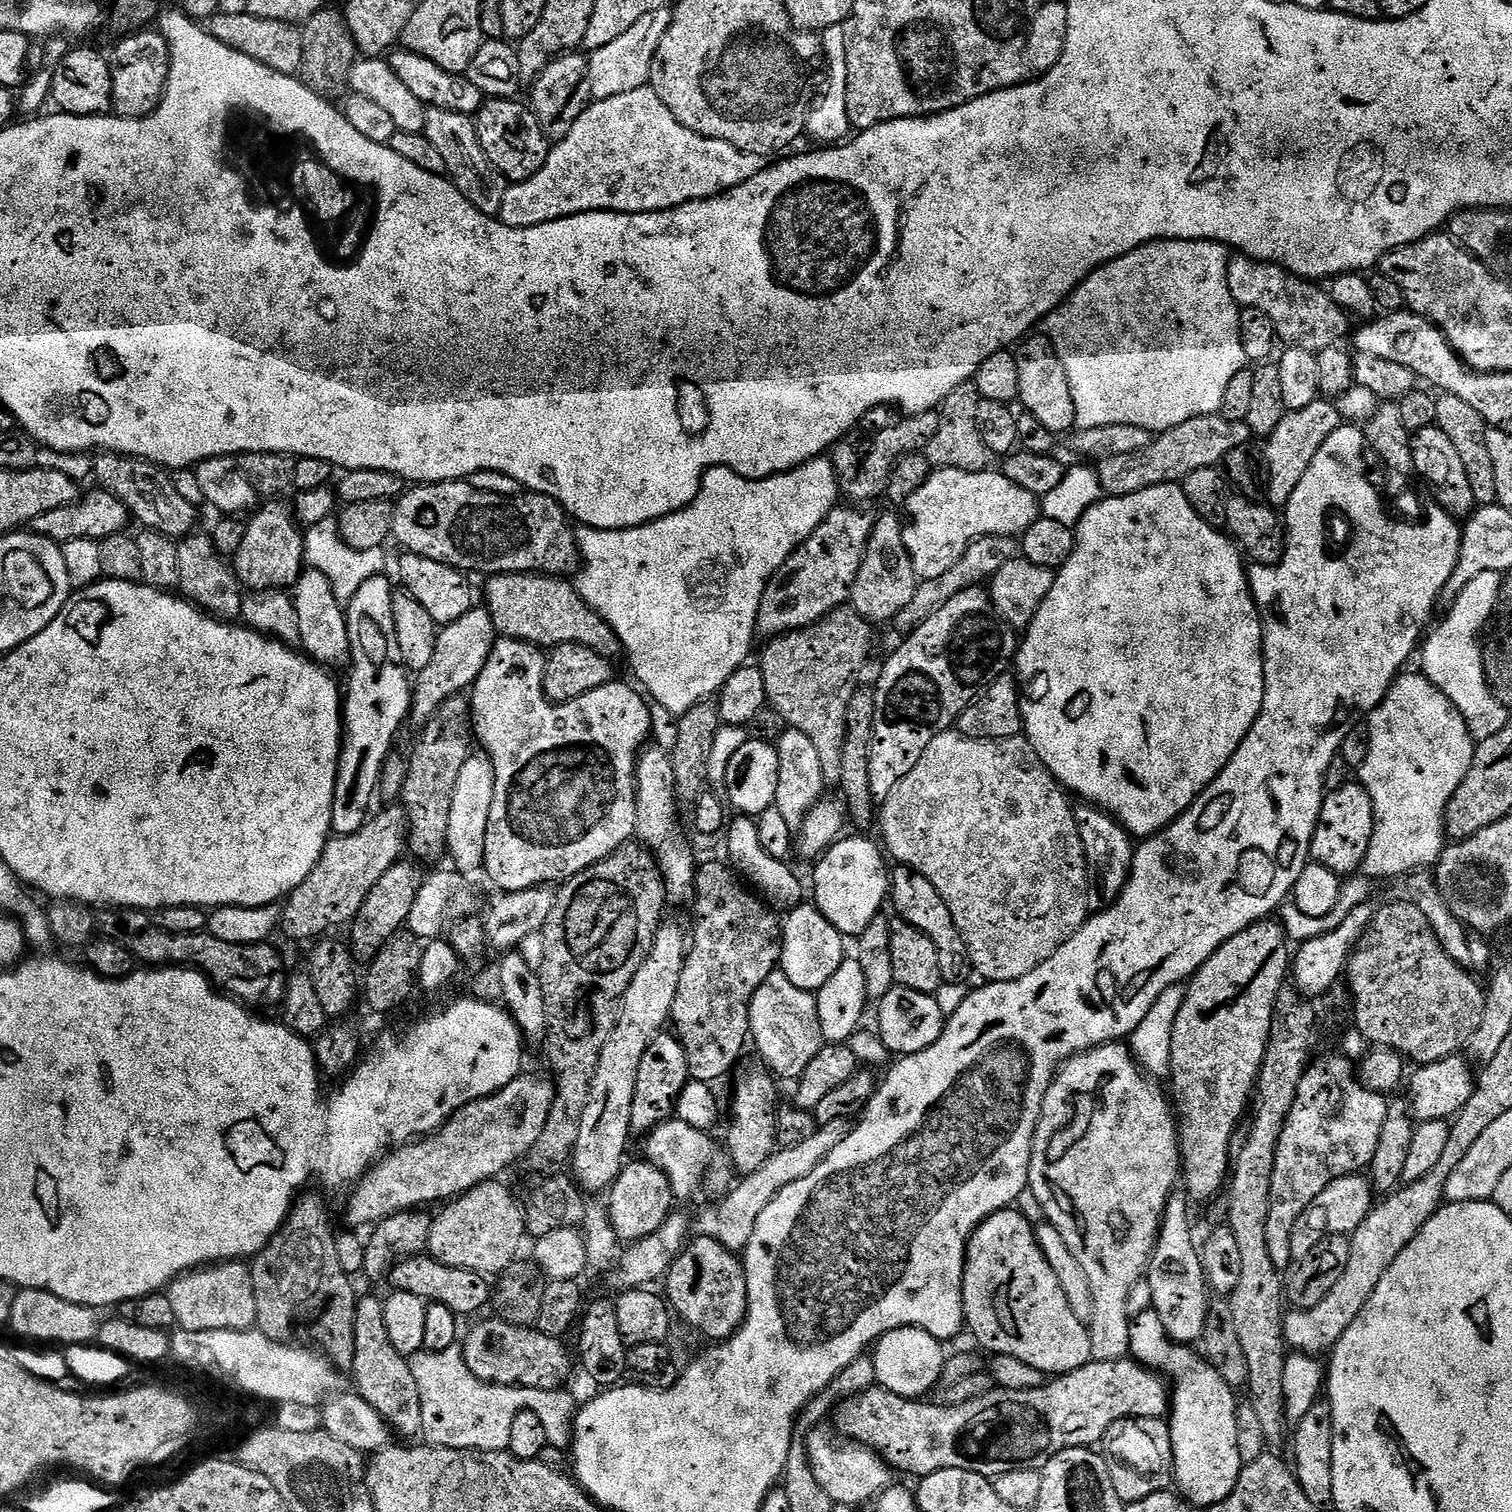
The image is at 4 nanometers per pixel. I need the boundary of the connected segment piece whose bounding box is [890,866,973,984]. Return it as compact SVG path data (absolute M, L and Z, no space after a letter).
M896 866L890 872L890 904L896 907L901 921L926 934L930 942L934 942L934 950L938 950L938 970L941 981L945 984L968 984L972 975L972 963L966 950L966 942L962 942L962 934L958 934L958 926L954 926L954 918L950 918L950 910L946 910L946 902L942 902L942 894L930 886L922 874L912 868Z

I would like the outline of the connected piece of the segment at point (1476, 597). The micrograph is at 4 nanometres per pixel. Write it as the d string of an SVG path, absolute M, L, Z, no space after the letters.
M1494 570L1475 575L1456 599L1451 601L1449 608L1452 609L1445 614L1444 621L1436 629L1433 627L1423 637L1422 647L1418 652L1418 660L1420 656L1421 664L1419 667L1423 675L1450 698L1452 705L1462 714L1472 739L1477 742L1497 734L1510 719L1509 709L1504 708L1502 702L1492 697L1492 691L1484 673L1482 640L1479 640L1484 623L1488 619L1489 623L1497 611L1500 588L1503 584L1504 576Z

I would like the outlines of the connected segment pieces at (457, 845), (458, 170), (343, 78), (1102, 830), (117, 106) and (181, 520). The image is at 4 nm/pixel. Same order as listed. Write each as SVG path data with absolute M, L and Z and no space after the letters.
M483 754L469 755L466 766L458 774L458 786L454 786L454 802L450 802L450 830L447 855L461 873L470 874L484 862L486 830L490 822L490 806L494 802L494 770L492 761Z
M428 108L423 133L426 138L430 138L430 142L434 142L435 148L446 161L447 179L478 210L488 216L496 216L502 206L502 198L506 194L509 181L490 162L490 158L486 158L486 150L482 150L482 142L478 140L476 133L475 119L457 112L444 112L440 108Z
M329 6L318 10L302 24L302 62L298 78L314 94L332 102L349 91L351 70L358 61L358 49L354 38L348 33L348 23L339 7Z
M1077 803L1074 811L1078 836L1082 838L1082 846L1086 850L1088 906L1093 913L1104 912L1115 906L1117 898L1128 884L1128 875L1132 872L1134 840L1121 824L1095 804Z
M140 30L135 34L125 35L117 42L116 49L113 50L112 56L107 57L107 61L112 75L112 98L115 115L131 122L156 111L160 105L160 97L164 94L164 85L168 82L168 43L166 38L156 30Z
M114 452L97 455L94 460L94 480L105 492L114 494L126 506L129 515L141 525L141 529L157 532L179 542L197 531L196 516L198 510L184 501L174 490L174 482L167 471L137 460L135 456L118 456Z

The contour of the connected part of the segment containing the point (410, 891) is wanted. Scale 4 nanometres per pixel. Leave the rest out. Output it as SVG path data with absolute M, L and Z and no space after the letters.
M401 859L399 864L390 866L390 870L386 870L386 874L378 878L378 882L374 882L374 890L366 894L366 902L362 902L362 910L352 919L350 925L352 931L350 949L357 961L372 961L378 954L378 950L382 950L382 946L386 946L386 942L390 942L390 938L394 938L394 934L405 927L408 915L414 907L415 896L426 877L425 870L419 867L423 868L411 859Z

